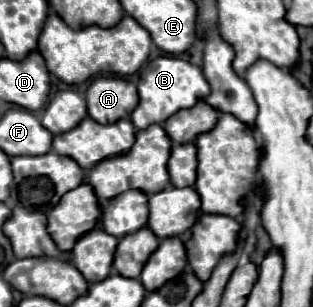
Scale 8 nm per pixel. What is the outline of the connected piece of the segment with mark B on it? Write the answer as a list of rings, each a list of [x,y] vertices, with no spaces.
[[[158,56],[156,60],[146,62],[138,74],[137,90],[140,100],[136,110],[130,114],[130,120],[138,130],[148,128],[150,124],[164,124],[164,120],[168,120],[168,116],[172,116],[174,112],[192,108],[200,98],[206,98],[210,94],[210,86],[202,70],[176,56]]]

